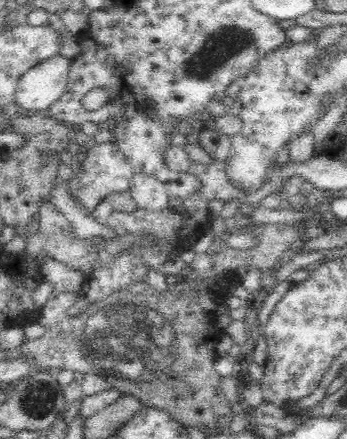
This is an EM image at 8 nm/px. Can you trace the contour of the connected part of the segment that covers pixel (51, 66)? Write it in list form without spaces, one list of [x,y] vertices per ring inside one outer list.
[[[59,53],[30,68],[17,83],[16,104],[31,113],[44,113],[66,91],[71,59]]]

